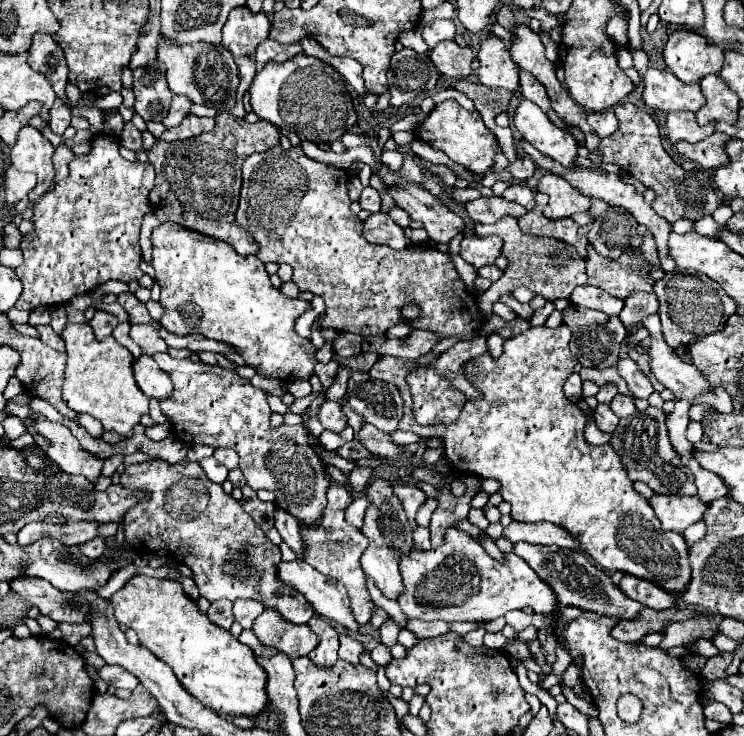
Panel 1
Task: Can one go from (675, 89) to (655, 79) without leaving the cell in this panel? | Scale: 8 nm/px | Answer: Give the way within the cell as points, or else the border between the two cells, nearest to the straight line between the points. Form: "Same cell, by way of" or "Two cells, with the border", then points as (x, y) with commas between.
Same cell, by way of (665, 84)

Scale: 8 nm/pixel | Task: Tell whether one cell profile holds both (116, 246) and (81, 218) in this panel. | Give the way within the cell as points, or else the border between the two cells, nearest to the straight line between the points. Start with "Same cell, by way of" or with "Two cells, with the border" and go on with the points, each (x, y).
Same cell, by way of (97, 242)

